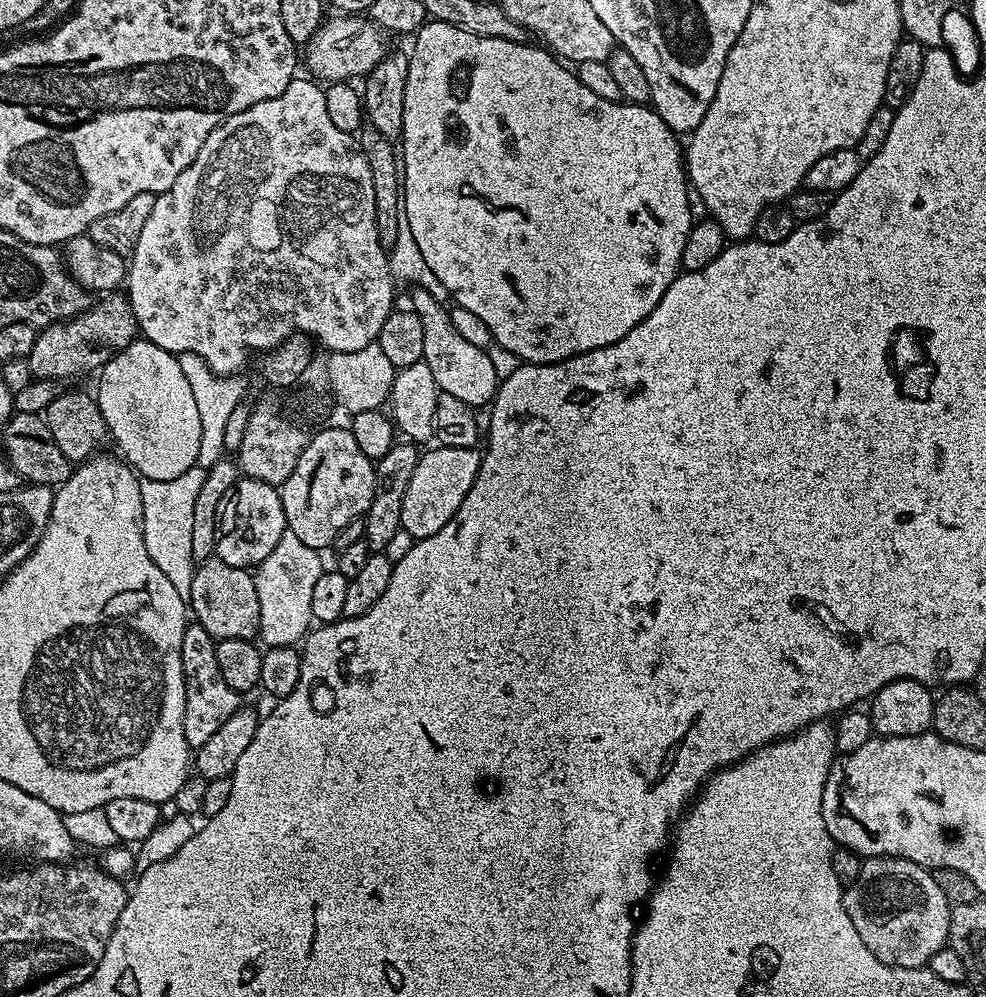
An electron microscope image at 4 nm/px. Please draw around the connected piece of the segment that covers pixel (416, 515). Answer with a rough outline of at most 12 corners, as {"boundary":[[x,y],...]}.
{"boundary":[[432,446],[402,498],[415,541],[454,518],[480,469],[476,448]]}

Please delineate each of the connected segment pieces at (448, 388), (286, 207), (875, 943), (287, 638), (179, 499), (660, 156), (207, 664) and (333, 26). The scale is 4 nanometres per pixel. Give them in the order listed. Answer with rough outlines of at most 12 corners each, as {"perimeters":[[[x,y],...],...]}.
{"perimeters":[[[424,288],[410,308],[426,334],[423,360],[441,392],[491,405],[498,381],[487,351],[454,330]],[[315,79],[222,121],[126,268],[220,376],[394,310],[374,178]],[[867,857],[845,887],[862,942],[891,968],[948,944],[952,905],[929,869]],[[286,529],[255,569],[258,636],[293,647],[314,622],[324,571]],[[205,469],[140,481],[146,554],[190,601]],[[429,19],[402,216],[521,361],[681,271],[681,137]],[[201,624],[182,634],[189,749],[242,707]],[[356,14],[325,19],[308,41],[324,82],[367,76],[385,33]]]}

